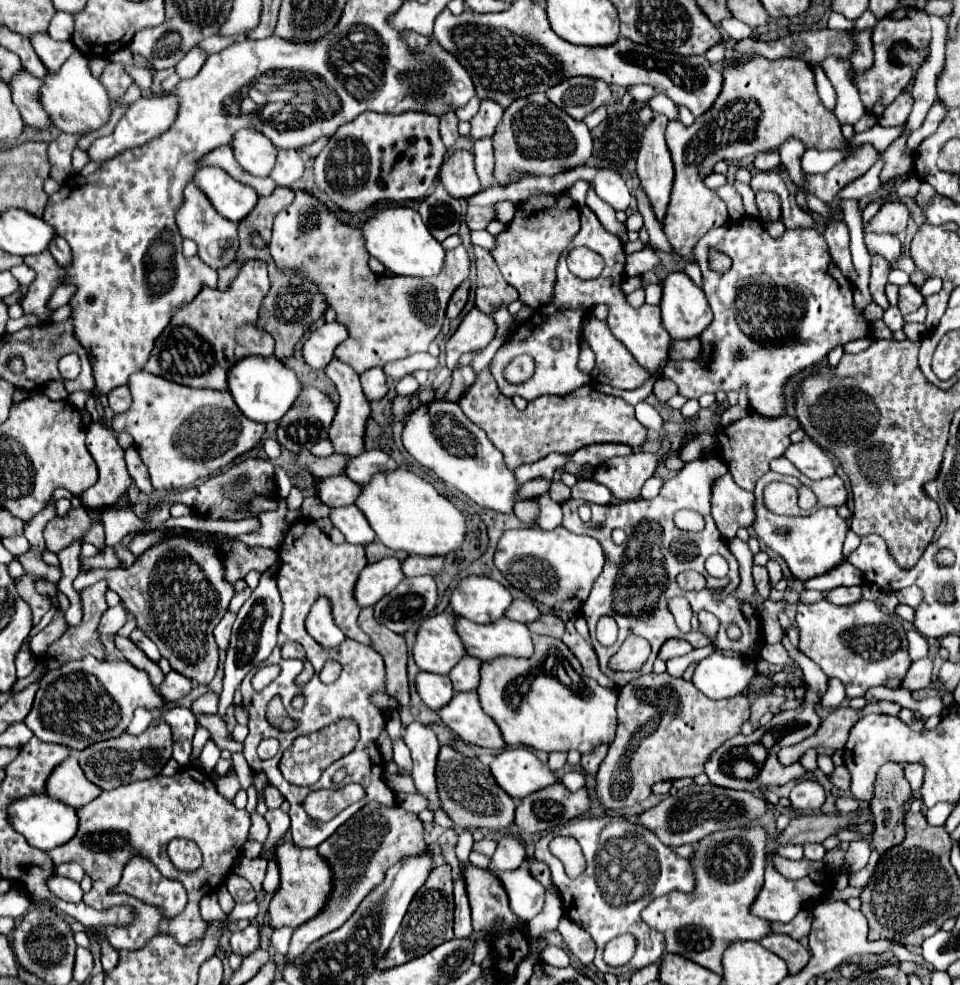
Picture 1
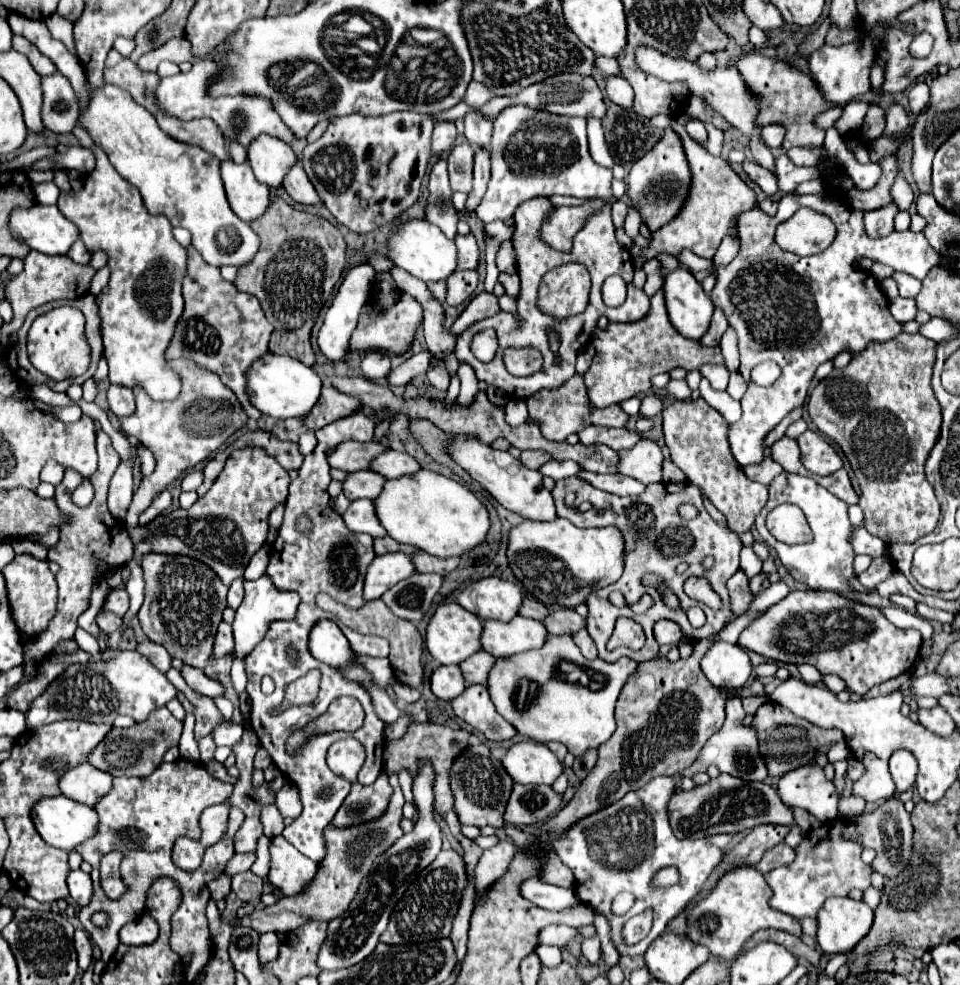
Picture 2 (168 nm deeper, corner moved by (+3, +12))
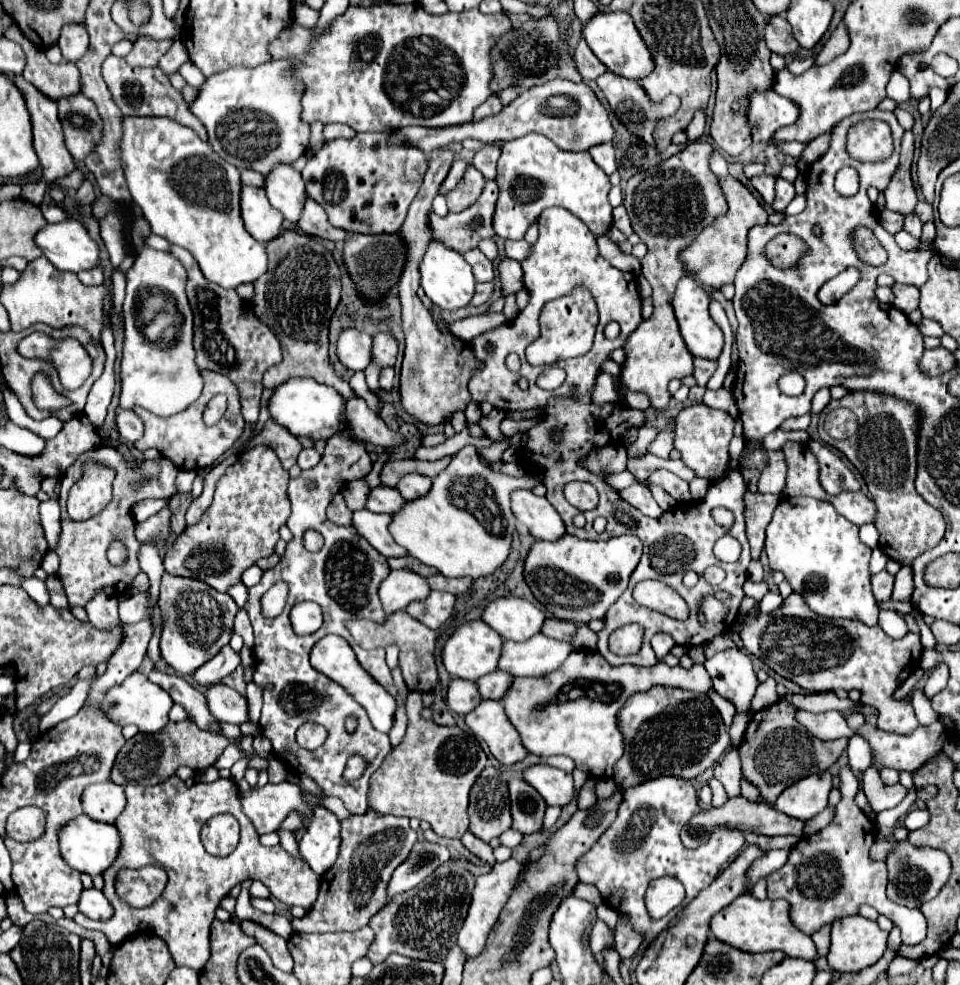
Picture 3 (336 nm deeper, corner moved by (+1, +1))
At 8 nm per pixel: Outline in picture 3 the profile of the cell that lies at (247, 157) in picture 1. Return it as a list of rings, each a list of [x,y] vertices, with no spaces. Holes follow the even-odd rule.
[[[276,163],[264,175],[264,191],[272,207],[276,207],[288,221],[298,221],[304,205],[304,179],[290,163]]]

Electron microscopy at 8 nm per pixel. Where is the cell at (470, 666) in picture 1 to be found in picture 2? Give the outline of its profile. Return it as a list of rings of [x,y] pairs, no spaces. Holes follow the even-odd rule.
[[[480,650],[478,654],[472,654],[468,660],[464,660],[460,664],[464,680],[468,684],[486,684],[494,662],[496,662],[496,658],[492,654],[486,654],[484,650]]]

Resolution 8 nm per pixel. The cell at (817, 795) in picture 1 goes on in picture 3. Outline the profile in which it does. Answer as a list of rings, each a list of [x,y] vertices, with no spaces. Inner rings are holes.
[[[828,771],[804,777],[782,791],[776,799],[776,809],[796,817],[800,821],[814,819],[822,809],[828,807],[828,795],[832,789],[832,775]]]

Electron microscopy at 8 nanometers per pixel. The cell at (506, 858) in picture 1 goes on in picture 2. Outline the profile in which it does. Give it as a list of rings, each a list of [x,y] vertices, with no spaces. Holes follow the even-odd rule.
[[[502,840],[498,846],[484,850],[478,866],[474,868],[474,892],[476,898],[484,896],[486,890],[506,874],[508,864],[512,862],[516,846],[508,840]]]

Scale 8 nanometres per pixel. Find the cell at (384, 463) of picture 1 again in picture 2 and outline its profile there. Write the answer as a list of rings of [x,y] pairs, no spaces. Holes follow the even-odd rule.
[[[388,450],[388,452],[380,454],[372,462],[372,470],[380,472],[382,476],[386,476],[390,480],[390,478],[402,478],[402,476],[416,474],[418,470],[422,470],[422,466],[410,454],[396,452],[396,450]]]

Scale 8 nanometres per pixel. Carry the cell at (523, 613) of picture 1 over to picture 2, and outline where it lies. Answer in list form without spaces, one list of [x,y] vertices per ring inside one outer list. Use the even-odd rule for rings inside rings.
[[[526,598],[526,600],[524,600],[524,606],[522,606],[522,610],[520,610],[520,614],[526,616],[526,618],[532,618],[532,620],[542,622],[542,620],[550,614],[550,610],[548,610],[542,602],[532,600],[532,598]]]

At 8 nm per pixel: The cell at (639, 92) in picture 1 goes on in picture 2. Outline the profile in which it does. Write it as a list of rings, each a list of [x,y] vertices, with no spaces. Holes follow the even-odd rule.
[[[596,56],[596,70],[600,70],[600,72],[602,72],[602,74],[606,74],[606,76],[620,74],[618,60],[616,60],[616,58],[604,58],[604,56]]]

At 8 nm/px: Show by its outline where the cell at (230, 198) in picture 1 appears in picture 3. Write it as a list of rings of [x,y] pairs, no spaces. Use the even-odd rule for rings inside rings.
[[[246,187],[240,191],[240,213],[246,231],[260,243],[268,243],[282,231],[284,217],[270,205],[262,187]]]

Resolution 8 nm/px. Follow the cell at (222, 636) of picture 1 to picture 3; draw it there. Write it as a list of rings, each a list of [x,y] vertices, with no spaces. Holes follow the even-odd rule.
[[[226,645],[216,657],[212,657],[208,663],[204,663],[204,665],[192,675],[192,679],[194,679],[200,687],[216,685],[216,683],[220,683],[226,675],[230,675],[239,665],[240,657],[238,657],[238,653],[236,653],[230,645]]]

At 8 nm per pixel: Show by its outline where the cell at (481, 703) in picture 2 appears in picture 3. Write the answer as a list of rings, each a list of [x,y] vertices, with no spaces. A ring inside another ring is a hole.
[[[480,701],[480,705],[470,711],[464,721],[474,731],[474,735],[488,743],[490,753],[502,765],[518,763],[528,755],[518,731],[508,721],[500,701]]]

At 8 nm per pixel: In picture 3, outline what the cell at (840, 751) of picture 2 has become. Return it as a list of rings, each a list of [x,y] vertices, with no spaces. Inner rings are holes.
[[[844,765],[838,773],[842,801],[836,805],[834,821],[822,831],[800,839],[786,861],[786,865],[768,875],[768,897],[786,899],[790,903],[790,915],[794,925],[806,933],[814,935],[824,925],[834,919],[856,915],[862,903],[872,905],[880,915],[886,915],[902,929],[902,941],[906,945],[916,945],[926,937],[926,919],[920,909],[910,909],[898,903],[892,903],[886,897],[886,865],[884,861],[872,863],[868,859],[868,849],[874,843],[874,823],[868,815],[854,803],[854,795],[860,789],[858,779],[854,777],[850,765]],[[806,865],[806,877],[800,879],[800,867]]]

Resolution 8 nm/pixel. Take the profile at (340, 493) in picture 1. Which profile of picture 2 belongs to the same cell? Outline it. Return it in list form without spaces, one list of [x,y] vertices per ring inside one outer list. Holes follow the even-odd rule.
[[[362,470],[362,472],[352,472],[344,480],[344,494],[348,500],[358,500],[358,498],[368,498],[374,500],[382,492],[386,478],[374,470]]]

